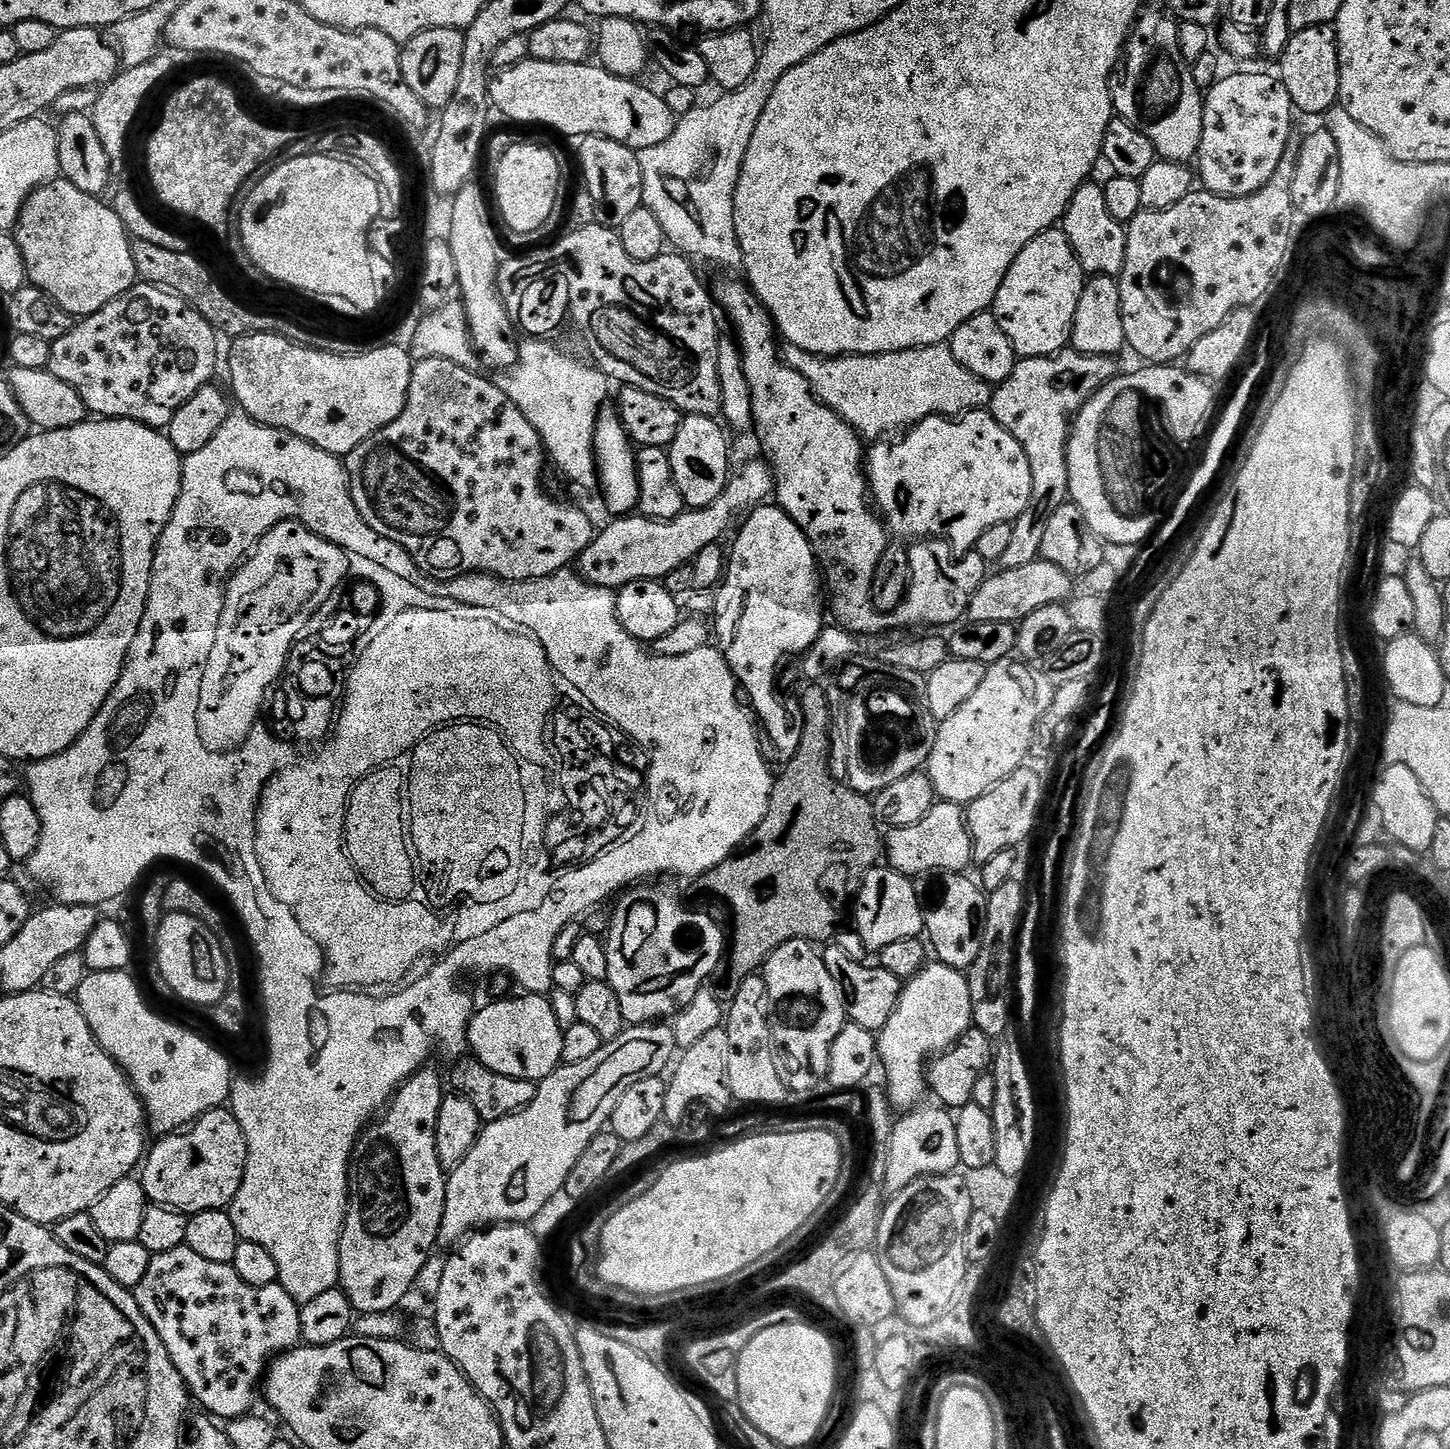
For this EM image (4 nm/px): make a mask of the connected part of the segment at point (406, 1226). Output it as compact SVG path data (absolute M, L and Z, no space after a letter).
M432 1066L421 1068L399 1088L379 1119L369 1123L356 1140L348 1163L348 1213L340 1235L338 1285L346 1298L350 1298L353 1313L378 1314L399 1309L416 1279L423 1274L432 1247L437 1247L448 1181L444 1167L438 1162L434 1126L438 1124L438 1106L442 1106L445 1095L446 1088L440 1085L440 1076Z

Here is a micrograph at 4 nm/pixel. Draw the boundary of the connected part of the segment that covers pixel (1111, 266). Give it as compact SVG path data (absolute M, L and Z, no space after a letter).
M1098 183L1083 184L1068 203L1064 212L1062 231L1070 238L1070 246L1089 277L1114 276L1119 277L1122 266L1126 262L1126 242L1128 233L1125 225L1110 214L1106 207L1106 194Z

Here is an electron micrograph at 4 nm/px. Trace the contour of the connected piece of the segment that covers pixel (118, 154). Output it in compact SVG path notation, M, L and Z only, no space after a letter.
M171 50L157 51L156 55L142 66L124 68L109 84L103 85L90 108L94 122L94 130L98 130L98 138L102 138L102 150L106 150L106 158L113 166L120 166L124 160L124 147L128 144L128 135L132 132L132 123L144 104L144 99L178 68L177 54Z

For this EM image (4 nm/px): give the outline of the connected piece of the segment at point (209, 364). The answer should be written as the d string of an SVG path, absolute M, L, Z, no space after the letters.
M138 282L121 296L115 296L110 302L106 302L106 306L102 306L102 310L77 319L70 331L62 334L62 338L52 341L50 362L47 369L54 374L54 378L62 378L62 382L67 382L69 386L74 386L74 390L78 390L78 398L82 398L82 402L93 417L136 420L148 428L164 430L167 429L170 418L174 418L176 408L182 406L182 402L194 398L194 394L198 394L198 390L202 390L202 386L213 383L214 377L212 375L216 372L216 339L218 339L218 333L212 327L211 322L206 318L202 318L202 314L198 314L198 310L190 307L181 296L168 291L167 288L159 288L153 284Z

